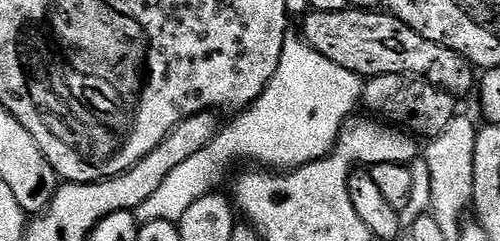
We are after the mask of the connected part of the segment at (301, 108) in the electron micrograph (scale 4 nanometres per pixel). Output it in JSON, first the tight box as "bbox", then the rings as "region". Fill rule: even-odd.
{"bbox":[136,37,363,224],"region":[[[287,37],[284,41],[284,49],[280,53],[280,65],[276,65],[276,73],[272,81],[264,89],[264,93],[255,103],[247,107],[245,111],[239,111],[233,116],[230,124],[223,126],[212,141],[200,153],[188,157],[164,177],[164,181],[156,188],[156,193],[149,194],[144,205],[140,205],[136,212],[139,224],[151,223],[152,221],[168,221],[177,223],[188,213],[188,209],[197,199],[205,195],[217,192],[226,175],[226,170],[237,159],[243,159],[246,165],[261,165],[266,169],[293,169],[303,167],[312,161],[324,158],[334,149],[338,141],[338,134],[342,132],[342,124],[355,114],[354,106],[359,106],[362,98],[363,80],[356,73],[348,73],[340,65],[332,65],[328,57],[316,53],[306,44],[301,37]]]}

